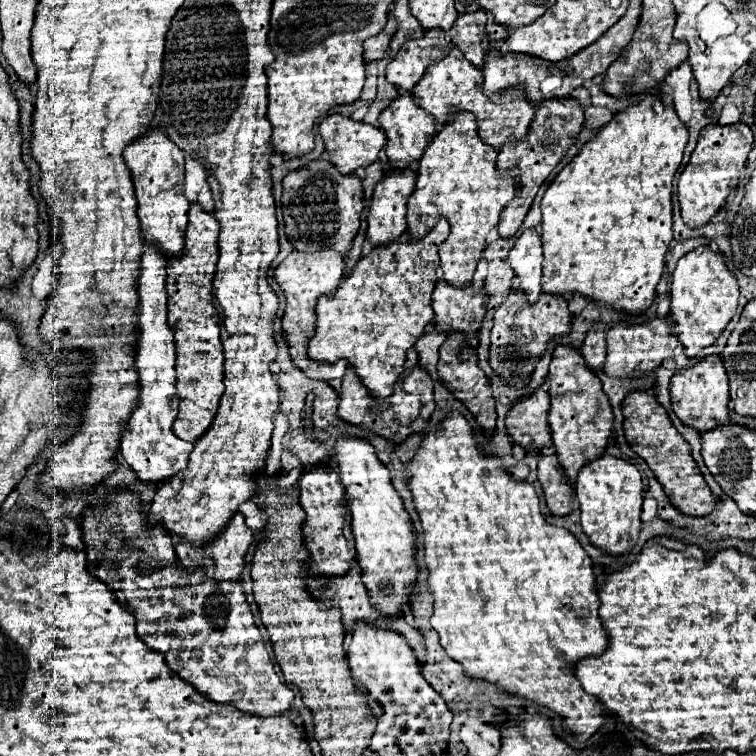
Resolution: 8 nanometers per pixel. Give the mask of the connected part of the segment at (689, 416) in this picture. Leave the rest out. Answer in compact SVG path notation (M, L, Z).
M706 356L694 366L680 368L670 380L670 396L676 416L698 432L728 424L728 376L724 370L724 360L720 356Z

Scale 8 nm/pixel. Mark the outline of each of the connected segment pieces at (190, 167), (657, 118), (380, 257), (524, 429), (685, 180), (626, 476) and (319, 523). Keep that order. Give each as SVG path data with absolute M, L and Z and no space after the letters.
M186 156L186 178L184 178L184 194L190 202L198 202L206 212L214 210L210 186L206 182L206 170L204 166L194 160L192 156Z
M648 94L640 104L628 106L622 112L616 112L612 120L602 126L584 146L582 150L566 164L560 174L550 182L544 198L542 198L542 246L544 246L544 270L542 270L542 290L552 294L574 294L580 292L582 296L596 300L600 304L608 304L616 310L626 310L630 314L644 312L654 296L656 296L656 284L660 282L662 270L664 270L664 256L668 252L668 244L672 240L672 180L674 174L682 162L682 154L688 142L688 128L678 118L674 106L666 106L660 98L654 94Z
M440 218L420 240L394 240L362 256L336 292L318 298L316 332L308 344L308 356L320 362L346 358L372 396L390 396L404 370L408 348L416 344L426 324L434 318L432 290L438 282L438 246L448 236L448 228L448 220Z
M536 388L530 396L524 396L512 404L506 416L506 430L514 442L524 446L524 450L542 450L552 446L548 408L550 396L542 388Z
M738 122L730 126L710 124L702 128L696 150L690 156L690 162L686 164L680 180L678 180L678 202L682 208L682 220L690 228L704 226L714 212L718 212L726 198L730 196L730 190L738 186L740 182L740 170L746 166L748 152L752 150L752 130L748 124Z
M602 454L600 458L582 466L574 484L574 492L576 500L580 502L582 528L588 534L590 542L608 554L618 556L630 552L642 528L642 478L638 468L622 458Z
M308 466L302 472L298 490L300 490L300 506L306 512L302 532L306 550L310 552L310 572L322 576L346 572L348 562L356 558L356 546L350 528L350 510L344 500L344 488L340 484L338 472L334 472L328 466Z

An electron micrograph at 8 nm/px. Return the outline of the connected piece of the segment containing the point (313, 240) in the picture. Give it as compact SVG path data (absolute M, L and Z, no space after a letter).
M318 158L304 168L288 172L282 184L284 230L294 248L300 252L334 248L336 252L346 254L360 228L364 198L362 180L354 174L340 174L332 162Z

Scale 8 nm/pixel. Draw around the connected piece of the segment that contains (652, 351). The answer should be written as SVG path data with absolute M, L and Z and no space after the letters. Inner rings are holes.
M654 316L644 324L628 324L628 322L618 322L614 324L608 334L606 334L606 344L608 344L608 356L604 364L604 372L614 378L624 378L624 376L644 376L646 372L654 370L658 364L662 364L666 358L674 356L674 348L678 346L678 338L670 330L670 318L664 316Z

